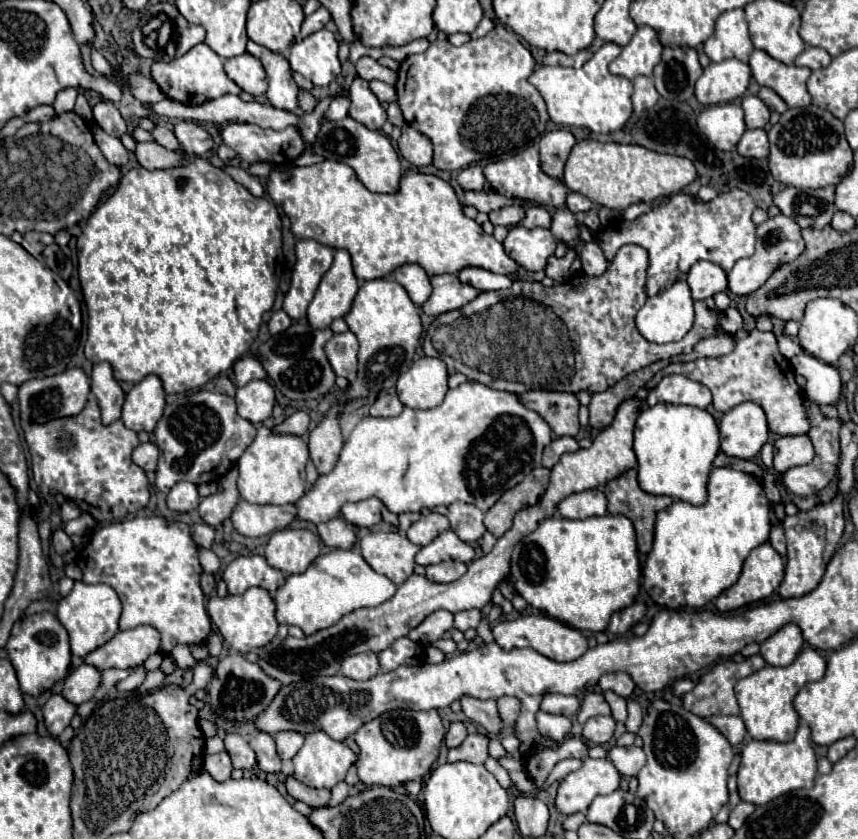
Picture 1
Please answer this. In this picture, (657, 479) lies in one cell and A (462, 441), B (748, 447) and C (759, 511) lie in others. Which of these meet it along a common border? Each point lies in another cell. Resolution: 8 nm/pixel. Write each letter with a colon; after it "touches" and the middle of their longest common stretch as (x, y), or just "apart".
A: apart
B: touches (719, 436)
C: touches (707, 493)

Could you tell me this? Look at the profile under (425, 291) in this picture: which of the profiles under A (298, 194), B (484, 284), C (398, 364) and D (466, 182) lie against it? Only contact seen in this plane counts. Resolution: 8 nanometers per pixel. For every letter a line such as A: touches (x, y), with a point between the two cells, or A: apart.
A: touches (414, 263)
B: apart
C: touches (406, 292)
D: apart

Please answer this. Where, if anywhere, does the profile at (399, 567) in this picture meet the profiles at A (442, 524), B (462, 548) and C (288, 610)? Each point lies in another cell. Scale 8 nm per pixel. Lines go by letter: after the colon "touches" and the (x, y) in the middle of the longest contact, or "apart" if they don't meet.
A: touches (411, 541)
B: touches (415, 555)
C: touches (375, 569)

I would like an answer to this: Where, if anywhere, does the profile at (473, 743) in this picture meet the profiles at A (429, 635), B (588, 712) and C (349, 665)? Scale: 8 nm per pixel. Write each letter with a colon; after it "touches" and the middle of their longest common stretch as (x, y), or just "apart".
A: apart
B: apart
C: apart

